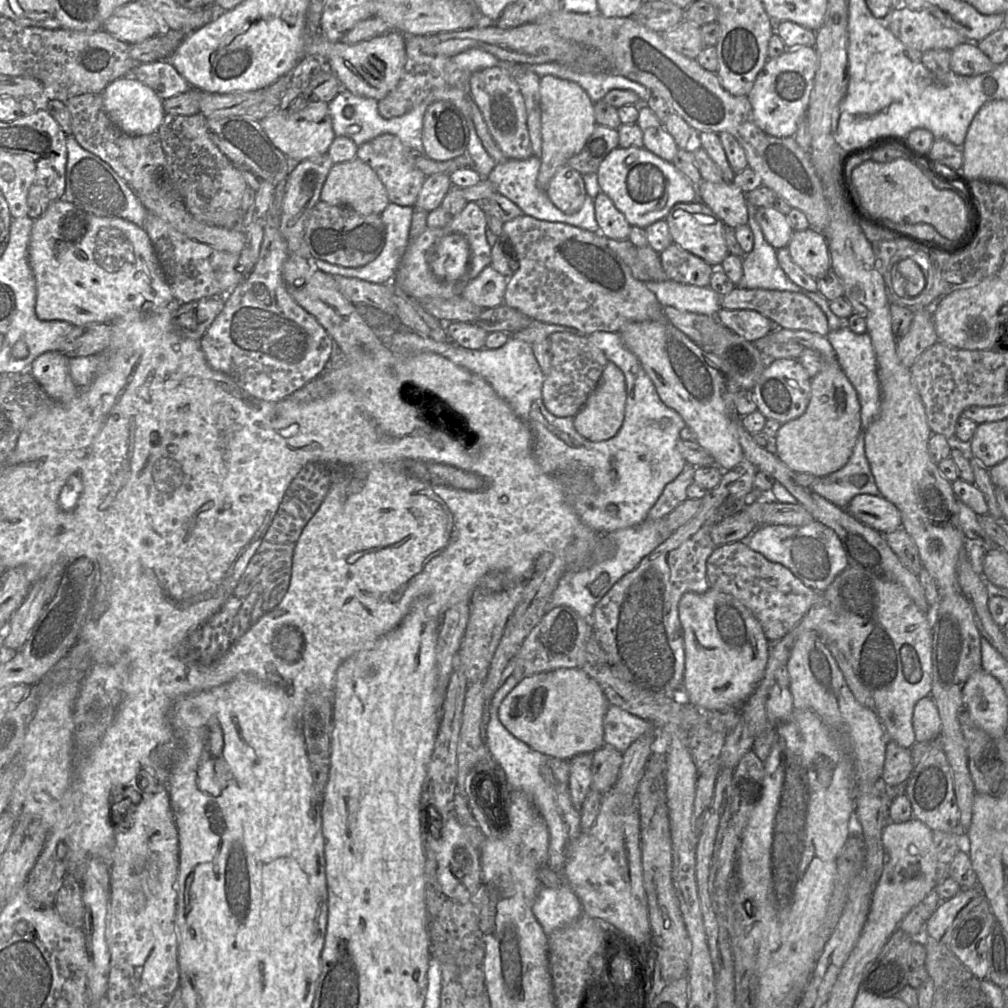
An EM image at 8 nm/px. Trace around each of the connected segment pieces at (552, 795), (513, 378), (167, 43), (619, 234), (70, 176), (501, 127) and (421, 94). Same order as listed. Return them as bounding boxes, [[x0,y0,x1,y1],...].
[[485,675,582,873],[380,327,686,535],[129,30,189,63],[593,191,631,239],[62,135,149,226],[470,68,531,160],[378,44,451,119]]

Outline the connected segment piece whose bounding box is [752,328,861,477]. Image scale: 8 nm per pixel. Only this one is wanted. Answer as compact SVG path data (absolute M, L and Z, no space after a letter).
M778 328L752 342L761 350L772 343L797 342L817 351L824 360L823 369L810 379L810 398L805 412L797 419L781 424L774 442L777 458L794 473L827 476L848 461L860 431L860 403L857 393L841 369L836 352L825 336L808 331Z

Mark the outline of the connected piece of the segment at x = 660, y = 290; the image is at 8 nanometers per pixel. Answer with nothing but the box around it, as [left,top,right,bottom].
[644,280,721,316]

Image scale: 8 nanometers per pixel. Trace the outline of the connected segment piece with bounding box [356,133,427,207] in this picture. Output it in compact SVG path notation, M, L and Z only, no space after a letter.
M390 133L381 134L358 147L356 157L368 164L383 183L389 201L405 207L414 207L419 192L426 180L423 172L415 167L415 153L406 147L401 140Z

